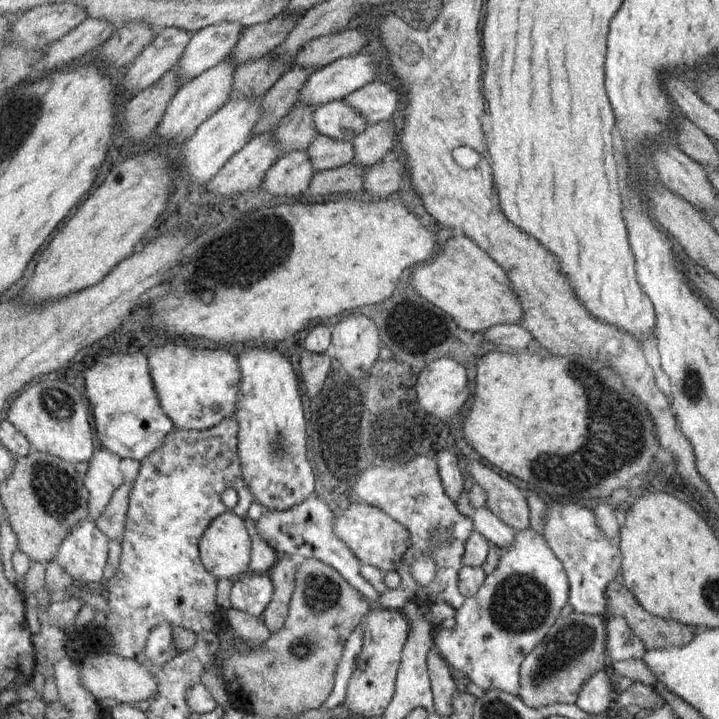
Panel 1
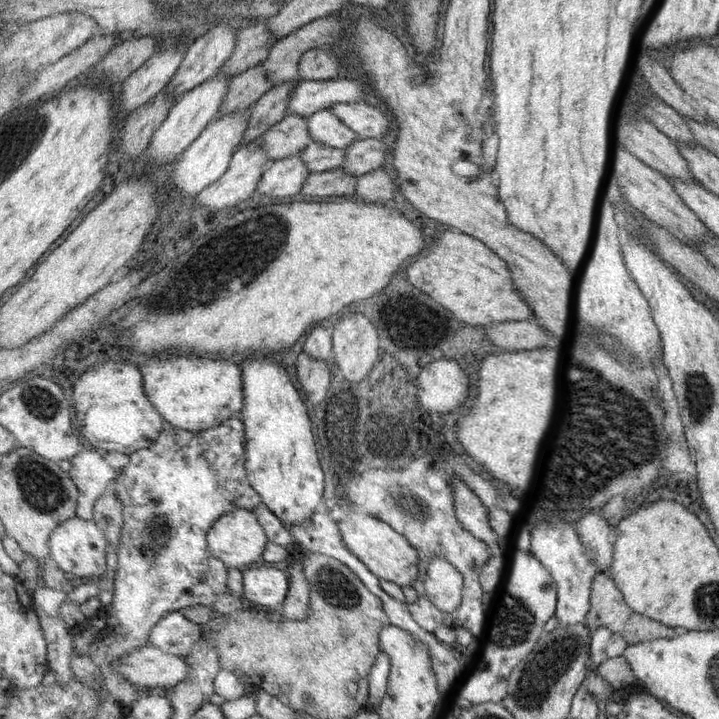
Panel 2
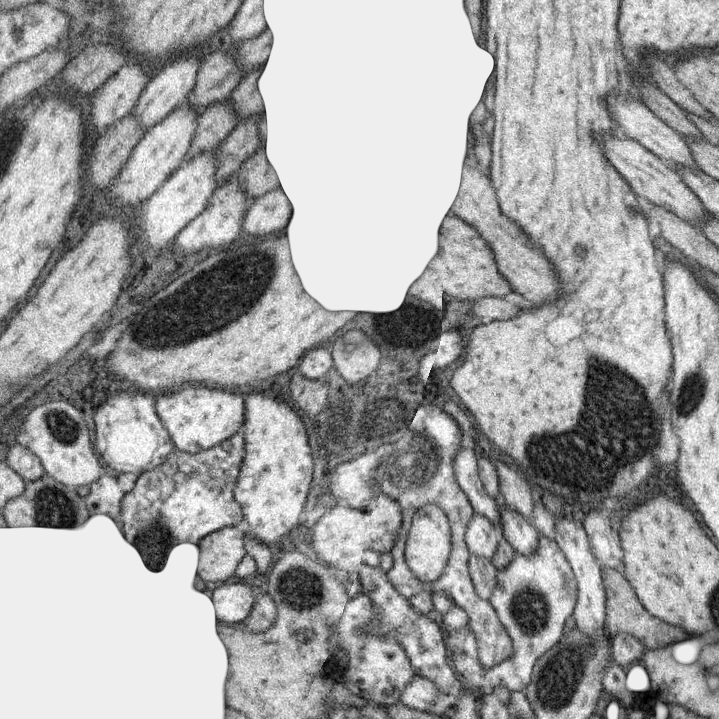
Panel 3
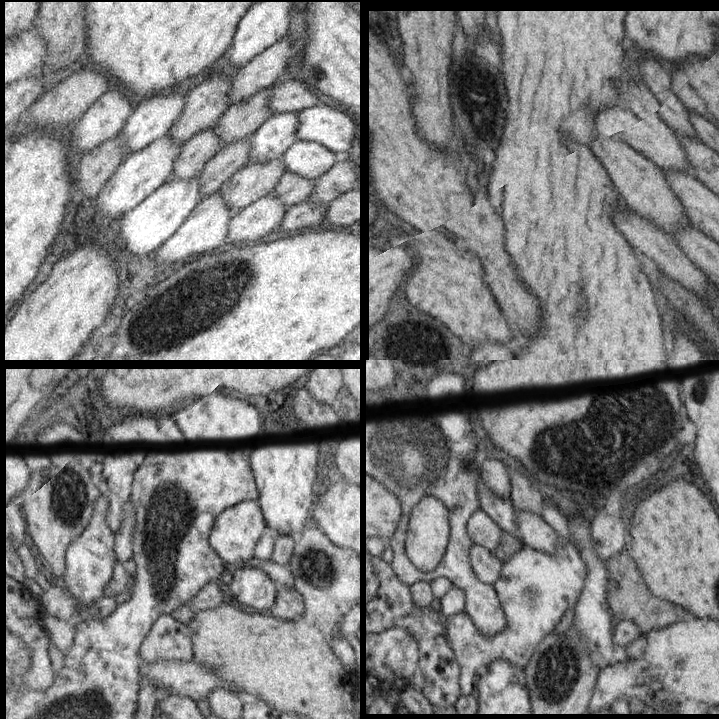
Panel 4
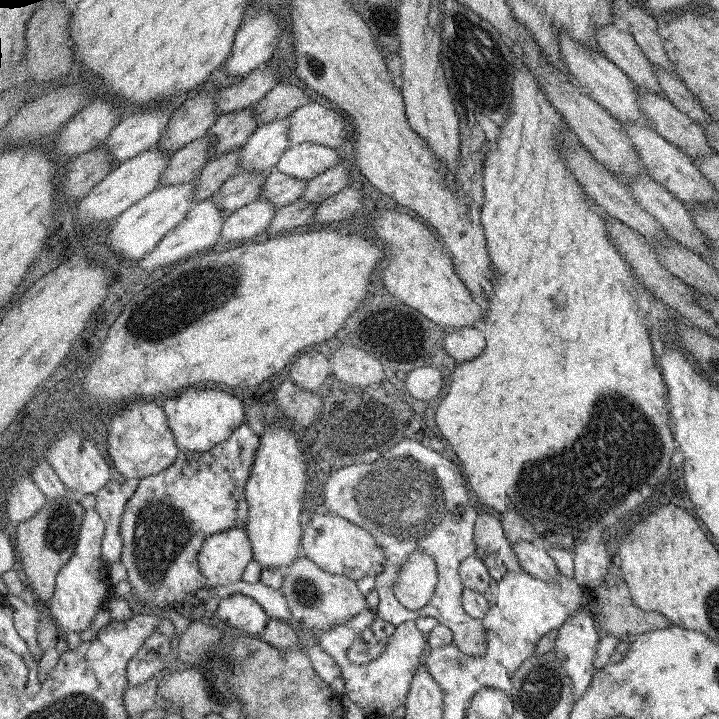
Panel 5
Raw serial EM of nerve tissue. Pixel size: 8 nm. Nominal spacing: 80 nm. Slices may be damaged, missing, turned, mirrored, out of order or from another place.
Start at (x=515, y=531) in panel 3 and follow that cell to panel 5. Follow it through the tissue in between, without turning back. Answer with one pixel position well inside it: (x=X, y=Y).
(x=534, y=559)

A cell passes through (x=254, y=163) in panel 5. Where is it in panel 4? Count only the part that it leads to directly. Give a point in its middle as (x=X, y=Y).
(x=279, y=134)

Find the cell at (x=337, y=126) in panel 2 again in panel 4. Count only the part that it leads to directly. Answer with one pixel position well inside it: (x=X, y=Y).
(x=309, y=160)

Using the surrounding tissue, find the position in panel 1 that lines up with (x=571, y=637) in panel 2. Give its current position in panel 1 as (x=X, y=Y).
(x=584, y=631)

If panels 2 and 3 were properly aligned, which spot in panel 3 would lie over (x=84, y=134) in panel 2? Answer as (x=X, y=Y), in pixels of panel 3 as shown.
(x=73, y=134)

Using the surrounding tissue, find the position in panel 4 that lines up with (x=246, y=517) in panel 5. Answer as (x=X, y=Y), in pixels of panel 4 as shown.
(x=256, y=490)

